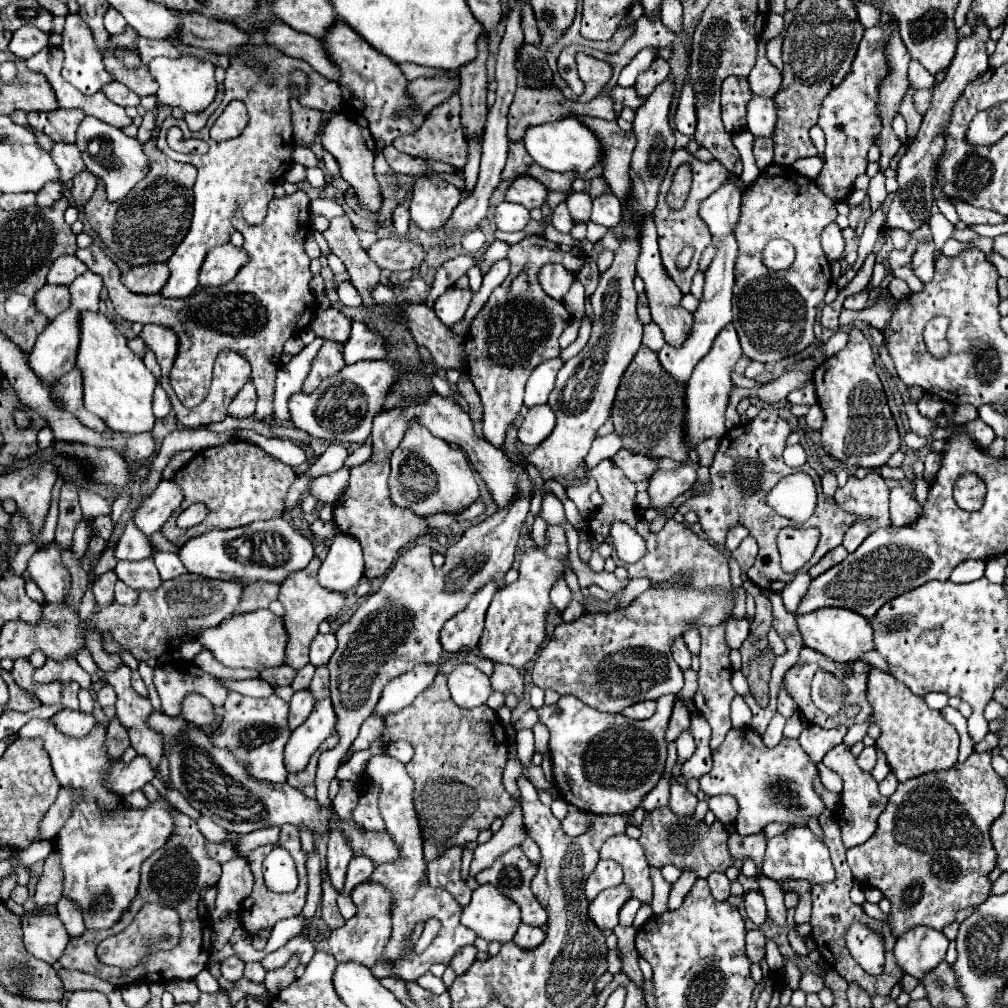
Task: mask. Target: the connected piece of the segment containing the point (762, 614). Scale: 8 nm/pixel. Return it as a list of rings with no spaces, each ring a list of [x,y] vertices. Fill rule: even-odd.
[[[744,581],[742,585],[746,593],[752,593],[756,599],[756,615],[750,623],[750,635],[744,641],[740,653],[742,653],[742,673],[746,675],[750,683],[750,693],[756,699],[760,707],[768,705],[768,683],[770,683],[770,671],[774,663],[774,653],[768,647],[768,631],[772,627],[772,605],[766,595],[760,593],[752,581]]]

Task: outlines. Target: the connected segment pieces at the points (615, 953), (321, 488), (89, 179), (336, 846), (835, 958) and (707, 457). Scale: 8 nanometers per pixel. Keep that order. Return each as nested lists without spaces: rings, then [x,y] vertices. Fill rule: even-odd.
[[[618,947],[610,949],[610,953],[608,953],[608,971],[610,973],[620,973],[622,971],[622,959],[620,959]]]
[[[346,465],[332,475],[316,477],[310,483],[310,495],[322,503],[336,503],[344,493],[344,489],[348,487],[348,477],[350,477],[350,467]]]
[[[88,171],[80,173],[80,177],[74,177],[74,185],[70,189],[72,203],[76,207],[84,207],[90,201],[94,189],[96,189],[96,177],[92,173],[88,173]]]
[[[332,833],[332,841],[328,841],[328,877],[336,891],[344,889],[346,867],[352,859],[352,849],[340,841],[340,833]]]
[[[824,811],[820,815],[820,827],[822,827],[822,833],[824,833],[824,845],[830,849],[830,857],[832,857],[832,863],[834,863],[834,869],[836,869],[836,879],[832,883],[824,883],[824,885],[814,885],[812,887],[812,917],[810,917],[810,925],[812,925],[812,933],[810,937],[814,939],[816,943],[816,949],[820,951],[820,955],[830,961],[830,965],[846,979],[846,981],[856,981],[862,989],[868,991],[868,995],[890,995],[892,987],[902,979],[902,969],[896,965],[894,961],[894,955],[892,955],[892,947],[896,943],[896,935],[892,935],[890,927],[882,921],[874,921],[870,917],[864,915],[862,907],[860,905],[854,905],[850,901],[850,890],[854,883],[854,877],[852,871],[846,863],[846,847],[842,843],[842,833],[840,833],[840,825],[836,821],[836,817],[832,817],[830,811]],[[852,921],[864,921],[868,923],[872,929],[880,931],[886,939],[886,965],[884,965],[884,973],[880,973],[878,977],[872,977],[868,975],[848,953],[848,949],[844,947],[844,929],[848,927],[848,923]]]
[[[708,439],[708,441],[702,441],[696,451],[698,451],[698,455],[700,455],[700,461],[702,461],[704,465],[710,465],[710,463],[714,461],[716,449],[718,449],[718,439]]]

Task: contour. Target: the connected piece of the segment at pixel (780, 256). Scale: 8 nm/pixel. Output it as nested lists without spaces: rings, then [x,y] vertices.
[[[784,239],[771,240],[763,251],[763,262],[772,271],[788,269],[792,261],[794,261],[794,249]]]

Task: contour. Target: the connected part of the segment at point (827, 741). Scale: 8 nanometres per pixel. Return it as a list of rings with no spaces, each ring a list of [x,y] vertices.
[[[808,725],[800,737],[798,737],[798,743],[800,747],[806,751],[808,759],[818,765],[822,761],[822,757],[836,745],[840,745],[844,741],[844,735],[846,735],[846,727],[840,725],[836,729],[820,729],[818,725]]]

